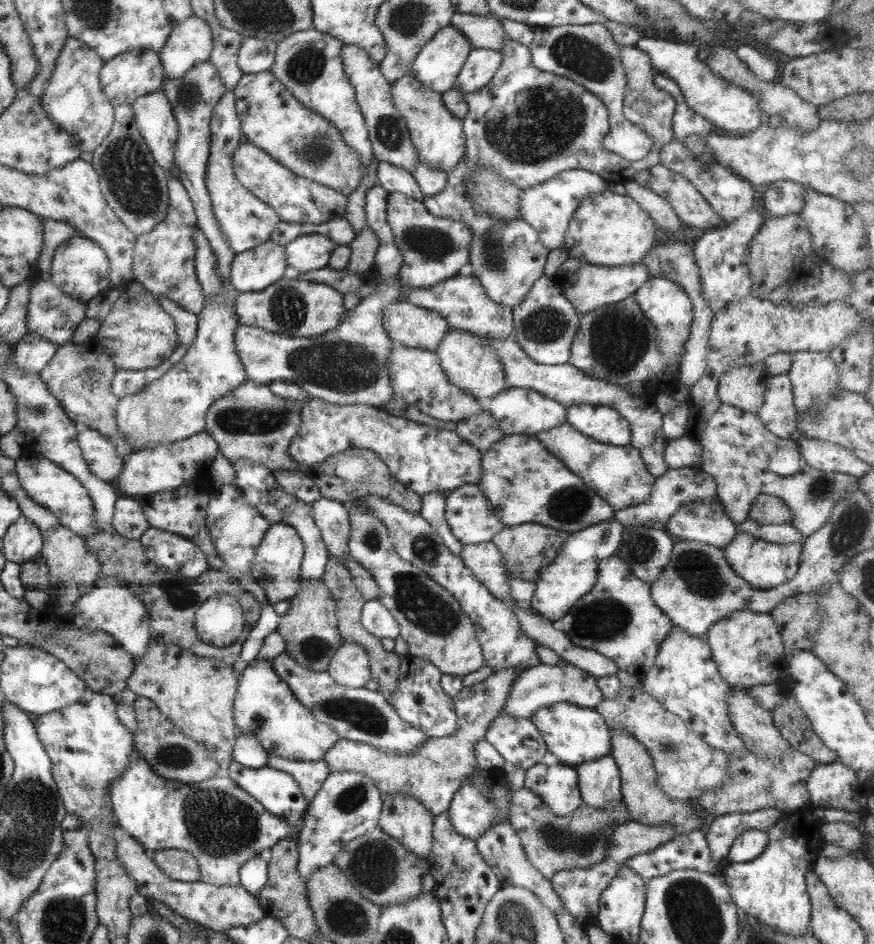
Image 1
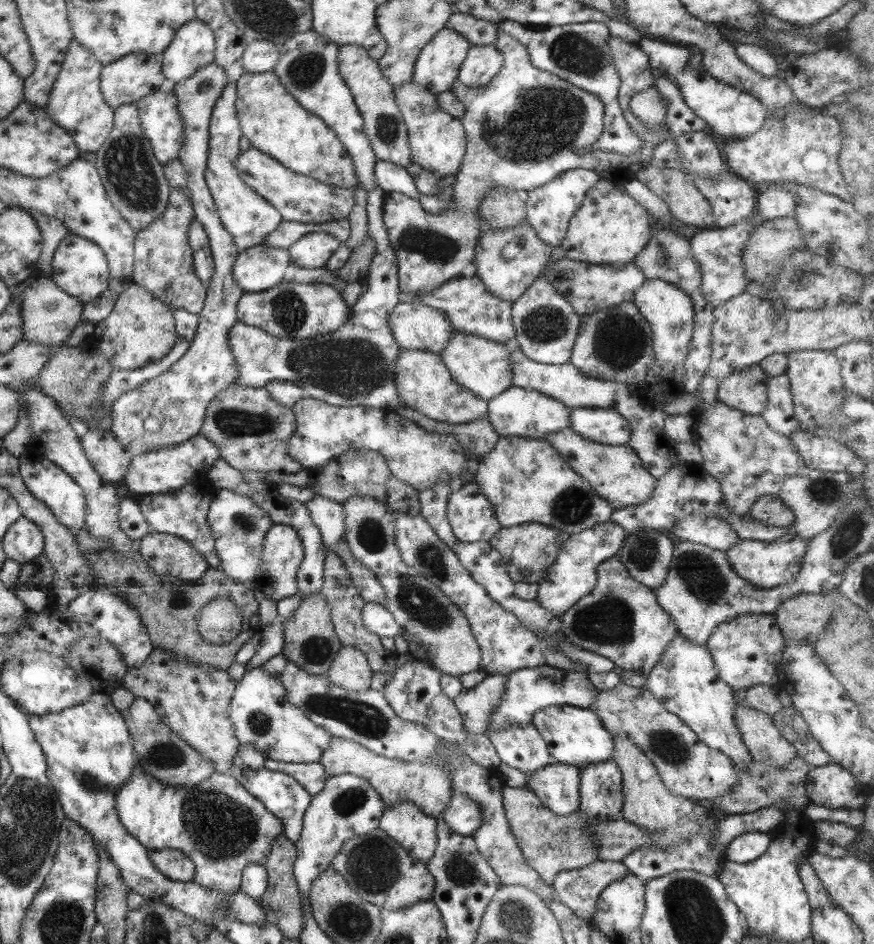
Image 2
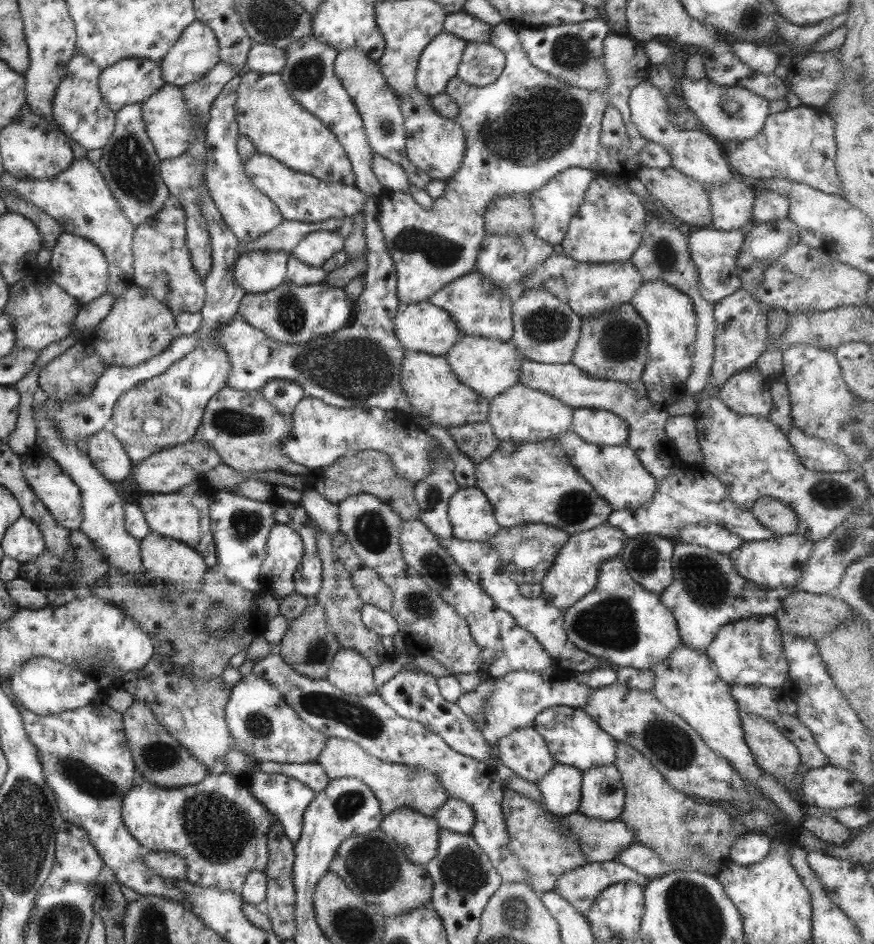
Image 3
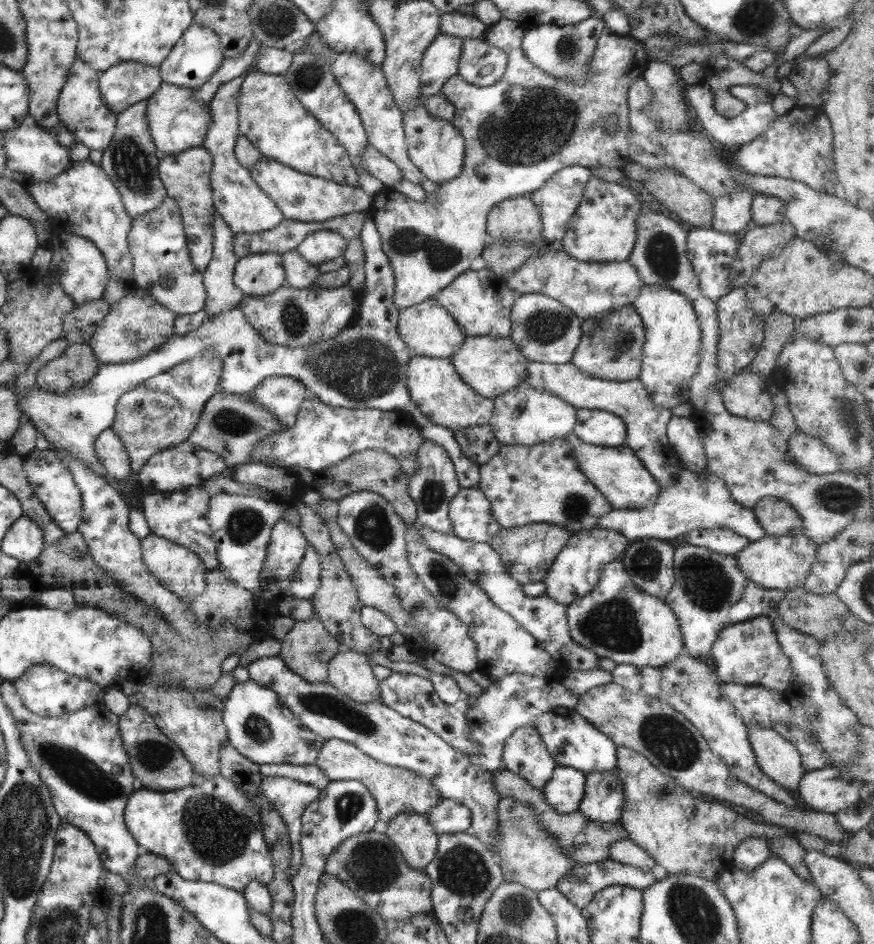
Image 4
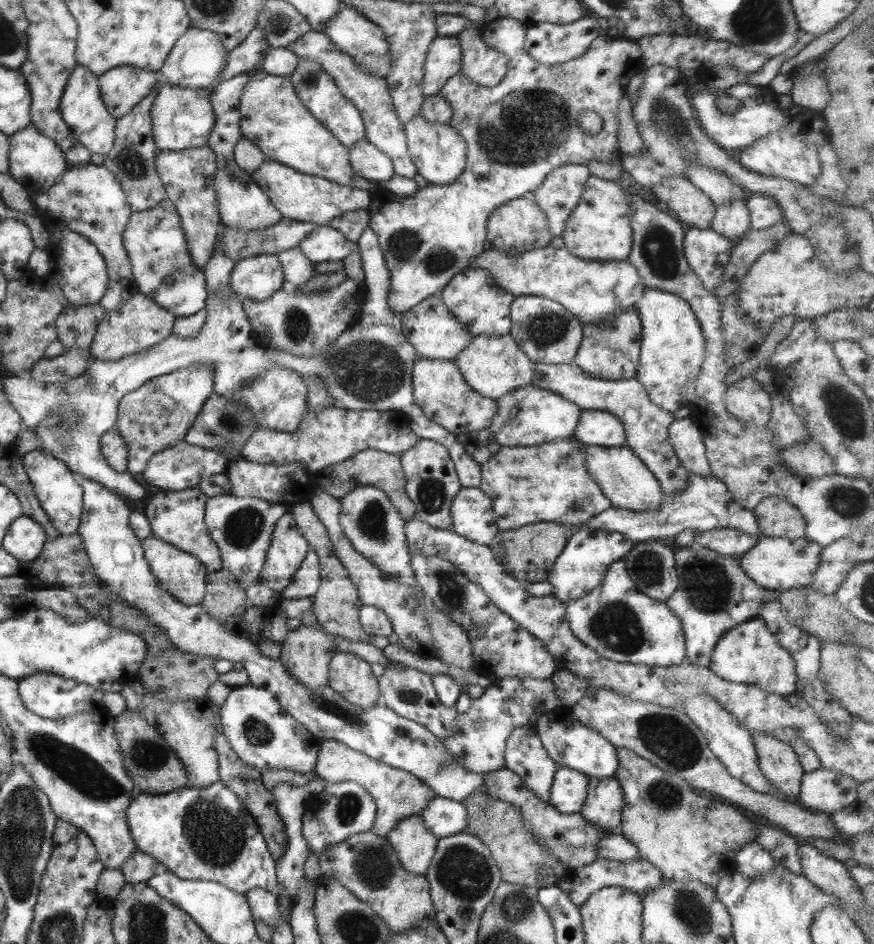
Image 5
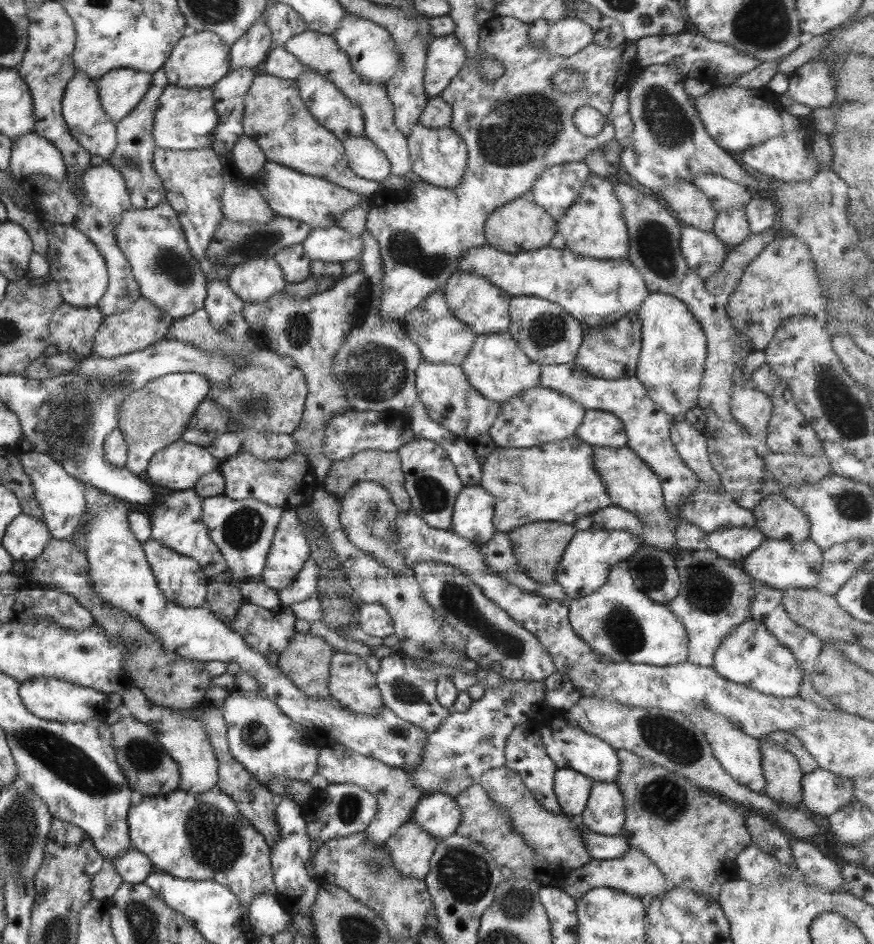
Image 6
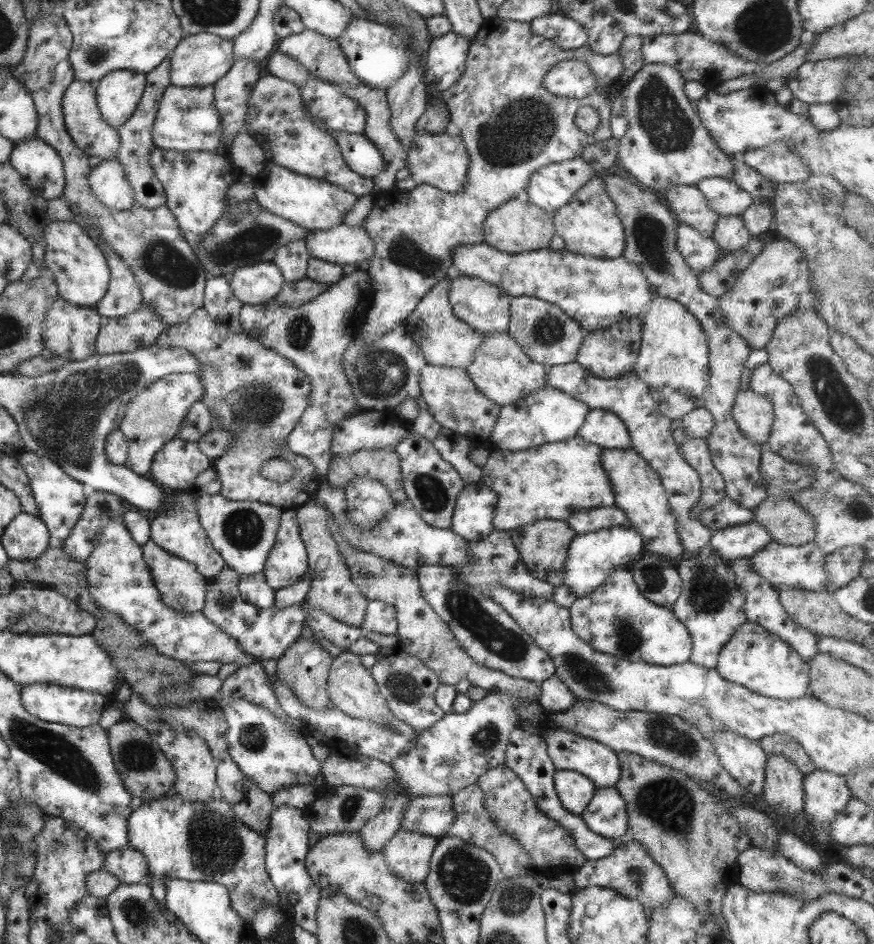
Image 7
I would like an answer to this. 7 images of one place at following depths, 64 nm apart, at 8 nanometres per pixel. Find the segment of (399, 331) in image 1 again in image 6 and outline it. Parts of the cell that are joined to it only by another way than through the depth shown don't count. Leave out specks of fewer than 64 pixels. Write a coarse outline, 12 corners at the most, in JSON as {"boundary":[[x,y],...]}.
{"boundary":[[441,285],[401,320],[422,362],[460,366],[476,335]]}

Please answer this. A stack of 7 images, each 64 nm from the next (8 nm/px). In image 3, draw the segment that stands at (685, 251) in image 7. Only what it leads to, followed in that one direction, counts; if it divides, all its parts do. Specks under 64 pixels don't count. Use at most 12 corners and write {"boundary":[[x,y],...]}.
{"boundary":[[745,228],[686,236],[699,295],[715,305],[739,289]]}

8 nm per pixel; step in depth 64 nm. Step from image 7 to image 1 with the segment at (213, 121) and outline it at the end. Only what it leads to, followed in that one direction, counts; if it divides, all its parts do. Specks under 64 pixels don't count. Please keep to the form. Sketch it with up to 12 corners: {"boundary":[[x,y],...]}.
{"boundary":[[158,90],[130,106],[137,130],[165,172],[174,164],[177,120]]}

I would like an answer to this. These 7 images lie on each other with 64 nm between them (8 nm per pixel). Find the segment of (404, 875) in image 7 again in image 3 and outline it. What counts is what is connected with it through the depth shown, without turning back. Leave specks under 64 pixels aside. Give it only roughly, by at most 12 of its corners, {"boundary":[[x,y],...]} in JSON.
{"boundary":[[397,808],[379,829],[413,864],[436,854],[439,827],[431,817]]}

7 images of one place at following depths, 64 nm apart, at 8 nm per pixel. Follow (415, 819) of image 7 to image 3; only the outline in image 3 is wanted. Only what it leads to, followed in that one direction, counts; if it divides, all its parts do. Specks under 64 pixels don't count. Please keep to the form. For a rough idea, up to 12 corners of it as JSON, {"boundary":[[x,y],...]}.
{"boundary":[[448,798],[431,818],[439,829],[468,835],[472,809]]}

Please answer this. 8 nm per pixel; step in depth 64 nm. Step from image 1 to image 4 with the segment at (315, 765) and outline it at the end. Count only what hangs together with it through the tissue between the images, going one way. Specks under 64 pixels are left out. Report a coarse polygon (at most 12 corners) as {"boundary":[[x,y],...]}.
{"boundary":[[260,764],[260,776],[283,776],[321,791],[330,781],[315,765]]}

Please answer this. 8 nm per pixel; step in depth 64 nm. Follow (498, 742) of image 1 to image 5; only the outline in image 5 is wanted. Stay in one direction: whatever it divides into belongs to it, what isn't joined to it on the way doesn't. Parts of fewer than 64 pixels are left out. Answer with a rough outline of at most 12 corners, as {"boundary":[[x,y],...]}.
{"boundary":[[533,725],[505,740],[504,767],[548,804],[557,766]]}

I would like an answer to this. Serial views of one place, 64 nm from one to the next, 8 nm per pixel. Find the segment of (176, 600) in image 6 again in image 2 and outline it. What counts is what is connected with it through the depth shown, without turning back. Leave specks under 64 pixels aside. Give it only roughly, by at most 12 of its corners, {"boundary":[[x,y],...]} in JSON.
{"boundary":[[148,530],[139,555],[156,576],[195,583],[209,569],[193,545]]}

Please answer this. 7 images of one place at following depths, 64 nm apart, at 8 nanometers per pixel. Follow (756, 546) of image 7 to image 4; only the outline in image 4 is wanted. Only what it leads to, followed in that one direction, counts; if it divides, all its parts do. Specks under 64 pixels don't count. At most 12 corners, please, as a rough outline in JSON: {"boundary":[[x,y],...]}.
{"boundary":[[723,528],[690,530],[691,546],[729,556],[749,543]]}

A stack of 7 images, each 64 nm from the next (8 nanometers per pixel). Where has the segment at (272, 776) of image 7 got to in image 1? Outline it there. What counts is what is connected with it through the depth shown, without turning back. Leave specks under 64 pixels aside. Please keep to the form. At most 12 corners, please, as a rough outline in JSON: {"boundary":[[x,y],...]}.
{"boundary":[[253,659],[233,698],[237,733],[268,755],[321,760],[339,740]]}

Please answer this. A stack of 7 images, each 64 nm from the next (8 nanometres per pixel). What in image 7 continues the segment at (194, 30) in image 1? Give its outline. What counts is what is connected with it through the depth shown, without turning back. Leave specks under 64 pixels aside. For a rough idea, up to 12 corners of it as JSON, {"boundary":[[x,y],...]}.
{"boundary":[[183,36],[169,54],[176,87],[213,85],[231,68],[233,42]]}

